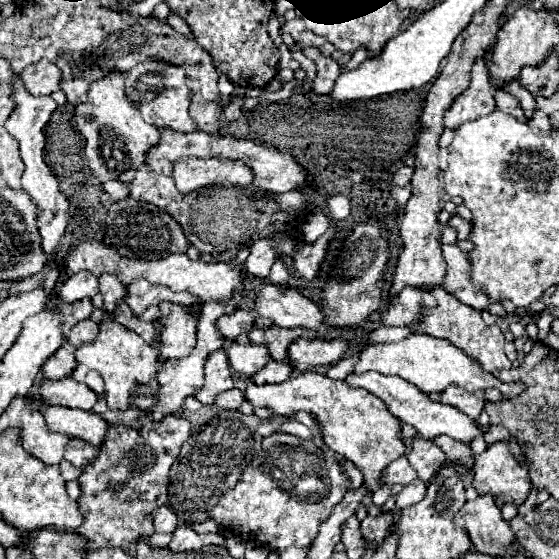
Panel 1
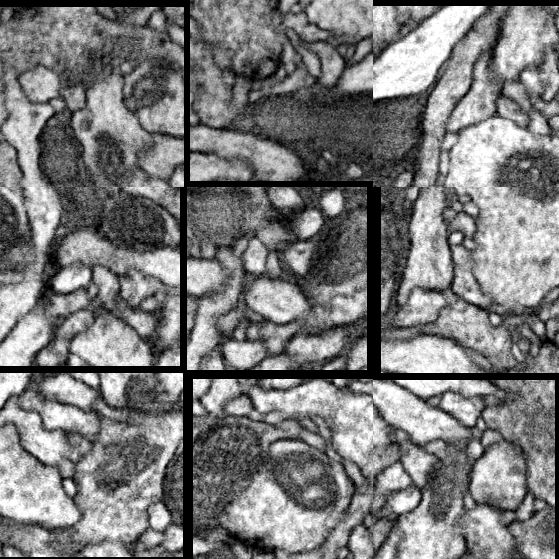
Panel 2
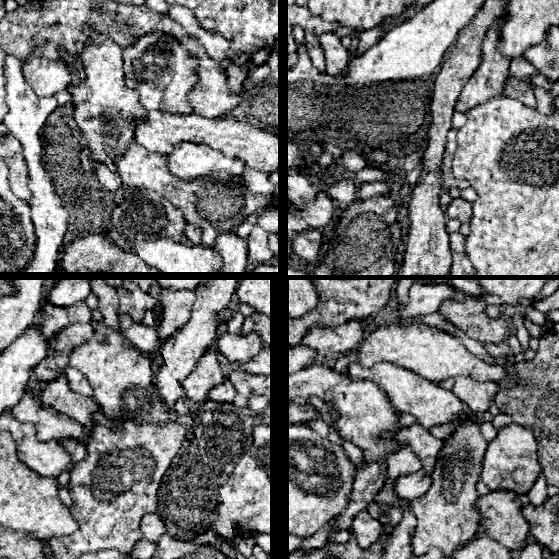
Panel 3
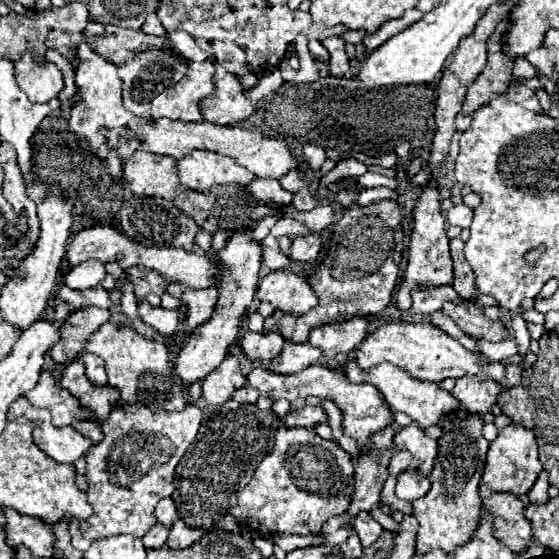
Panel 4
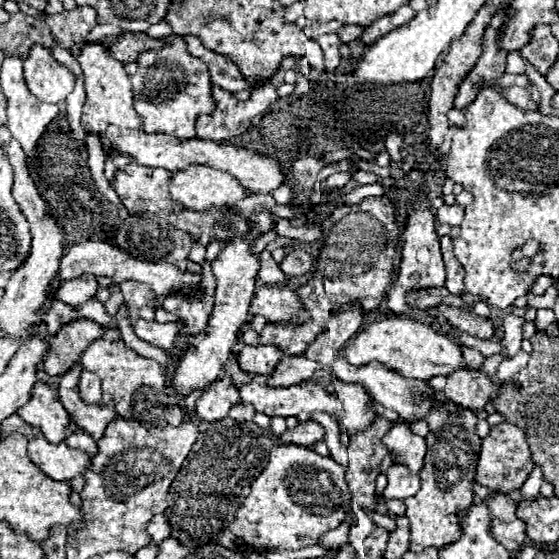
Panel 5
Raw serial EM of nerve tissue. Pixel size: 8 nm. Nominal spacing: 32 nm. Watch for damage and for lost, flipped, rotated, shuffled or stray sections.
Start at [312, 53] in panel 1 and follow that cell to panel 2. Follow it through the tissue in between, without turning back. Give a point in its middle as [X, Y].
[334, 63]

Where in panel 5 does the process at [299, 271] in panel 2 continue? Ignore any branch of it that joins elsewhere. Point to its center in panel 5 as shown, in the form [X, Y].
[298, 262]

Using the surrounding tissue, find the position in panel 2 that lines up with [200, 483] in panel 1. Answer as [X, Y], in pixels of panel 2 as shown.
[206, 489]

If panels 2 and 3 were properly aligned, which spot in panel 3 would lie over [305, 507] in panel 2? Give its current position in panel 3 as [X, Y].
[306, 492]

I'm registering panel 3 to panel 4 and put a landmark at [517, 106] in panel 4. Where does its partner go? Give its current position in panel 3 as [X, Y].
[516, 100]

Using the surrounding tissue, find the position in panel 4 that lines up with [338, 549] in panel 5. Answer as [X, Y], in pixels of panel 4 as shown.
[343, 533]

